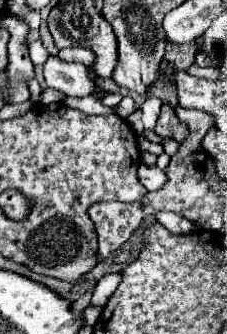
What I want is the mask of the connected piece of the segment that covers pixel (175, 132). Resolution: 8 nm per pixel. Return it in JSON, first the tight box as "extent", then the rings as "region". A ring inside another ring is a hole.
{"extent":[155,106,189,142],"region":[[[163,106],[157,126],[155,126],[155,134],[159,136],[171,136],[177,142],[183,142],[189,136],[189,130],[183,122],[179,122],[179,118],[175,116],[175,110],[171,106]]]}

